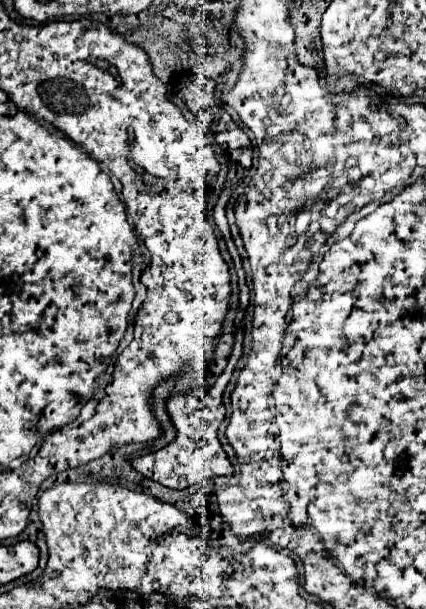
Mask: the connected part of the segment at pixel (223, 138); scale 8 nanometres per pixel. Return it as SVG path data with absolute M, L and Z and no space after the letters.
M236 127L235 130L227 129L215 135L215 141L219 145L225 145L229 149L252 149L251 141L244 131Z

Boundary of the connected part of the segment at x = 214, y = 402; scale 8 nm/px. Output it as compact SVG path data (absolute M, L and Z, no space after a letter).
M200 389L196 393L188 395L174 395L168 401L168 415L178 431L176 439L150 455L138 457L132 461L132 467L142 473L144 477L158 481L164 487L170 489L186 489L192 487L204 479L214 479L214 477L232 477L234 467L228 461L220 441L218 441L218 427L226 415L224 405L222 405L222 393L214 391L214 395L208 393L208 389Z

